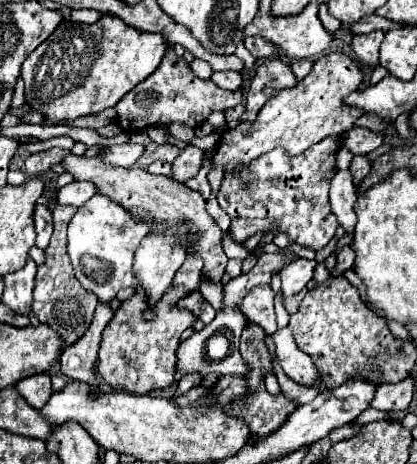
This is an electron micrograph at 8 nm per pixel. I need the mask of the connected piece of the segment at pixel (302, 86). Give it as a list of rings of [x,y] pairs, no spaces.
[[[339,52],[323,56],[313,64],[313,70],[297,84],[297,88],[281,90],[277,98],[271,98],[257,114],[257,120],[225,130],[219,136],[213,164],[221,166],[225,174],[231,174],[239,166],[249,166],[253,160],[273,148],[283,148],[289,156],[297,156],[327,136],[339,136],[347,132],[361,116],[361,110],[349,108],[343,98],[357,90],[361,80],[363,74],[357,62],[349,56]]]

